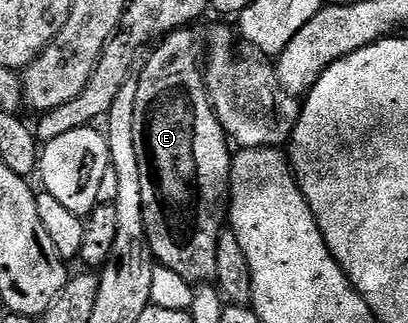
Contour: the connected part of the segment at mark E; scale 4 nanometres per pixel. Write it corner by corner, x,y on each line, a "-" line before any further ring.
190,28
173,30
153,47
154,55
146,62
142,74
137,75
136,88
136,160
140,160
140,200
144,208
144,224
146,225
146,239
150,242
150,250
154,253
157,265
167,266
177,275
182,276
193,284
210,284
217,279
216,274
216,246
220,240
224,227
228,222
228,207
230,204
230,163
232,150
226,147
228,135
222,129
220,120
210,102
210,92
206,87
206,71
204,69
204,42
194,35

